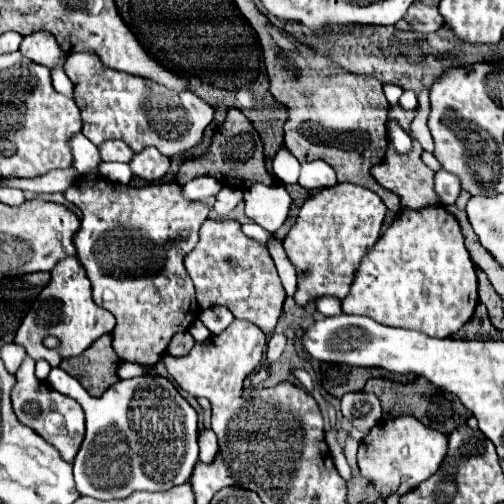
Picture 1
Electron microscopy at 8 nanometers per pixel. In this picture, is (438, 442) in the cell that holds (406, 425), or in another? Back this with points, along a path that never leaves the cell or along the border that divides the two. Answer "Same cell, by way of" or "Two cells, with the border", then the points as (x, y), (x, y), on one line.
Same cell, by way of (419, 438)

